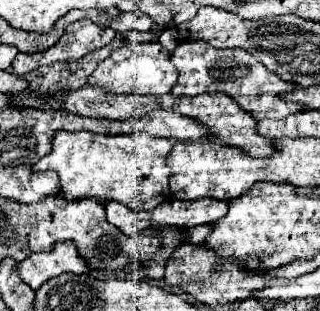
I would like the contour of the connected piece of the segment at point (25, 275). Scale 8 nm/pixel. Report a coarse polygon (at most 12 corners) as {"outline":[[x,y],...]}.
{"outline":[[71,241],[33,253],[19,265],[33,289],[65,271],[89,271]]}

